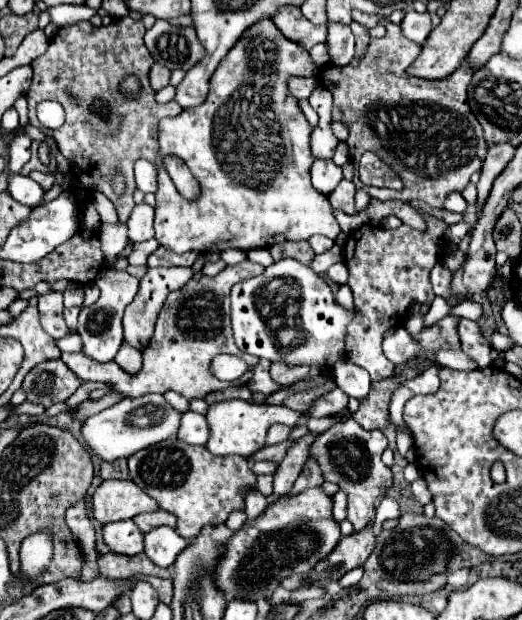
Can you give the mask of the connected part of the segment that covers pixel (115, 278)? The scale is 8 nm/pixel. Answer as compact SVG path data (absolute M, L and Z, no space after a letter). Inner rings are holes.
M100 270L100 274L94 280L100 288L100 298L96 304L82 308L80 310L80 320L78 320L78 334L84 342L84 354L88 354L90 358L98 360L98 362L108 362L114 360L122 340L124 340L124 332L122 332L122 312L124 308L132 302L132 298L136 296L138 290L138 278L130 276L126 270L118 272L118 270Z

